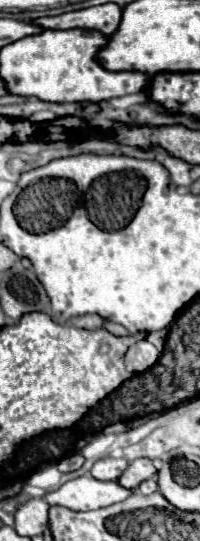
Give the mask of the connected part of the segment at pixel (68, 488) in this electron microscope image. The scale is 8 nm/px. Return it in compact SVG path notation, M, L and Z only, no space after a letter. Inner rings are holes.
M75 478L65 482L61 488L49 492L45 500L51 506L65 506L69 510L97 510L111 504L123 502L133 490L123 488L119 482L101 482L95 478Z

